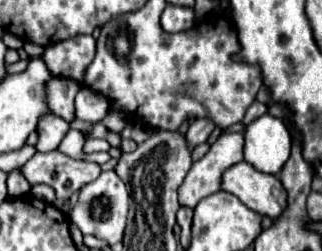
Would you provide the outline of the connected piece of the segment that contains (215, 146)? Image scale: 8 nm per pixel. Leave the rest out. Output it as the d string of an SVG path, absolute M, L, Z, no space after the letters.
M223 132L209 148L209 152L193 162L189 174L179 186L179 204L195 208L203 198L221 190L223 172L243 162L243 134Z

